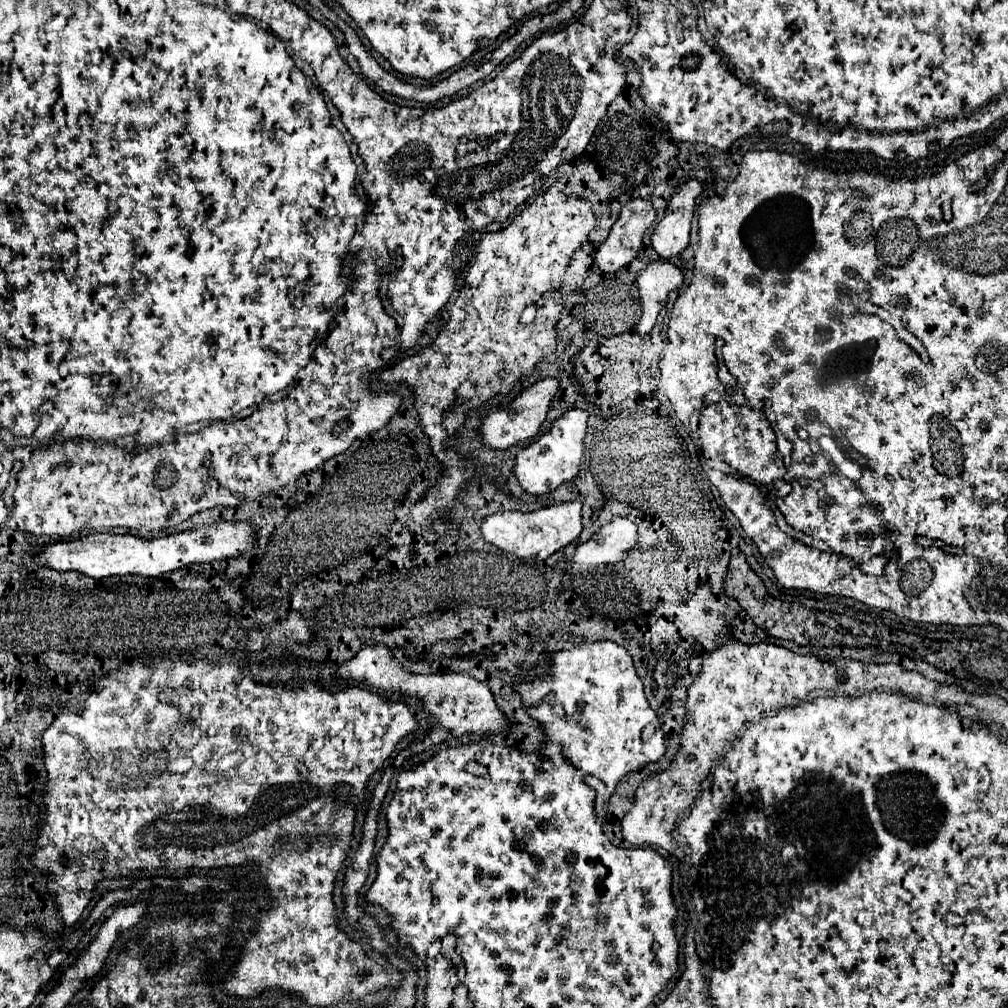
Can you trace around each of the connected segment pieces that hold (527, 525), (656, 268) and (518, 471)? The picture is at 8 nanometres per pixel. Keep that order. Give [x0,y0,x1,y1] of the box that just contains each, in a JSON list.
[[481,502,581,560],[635,260,683,334],[511,408,587,494]]

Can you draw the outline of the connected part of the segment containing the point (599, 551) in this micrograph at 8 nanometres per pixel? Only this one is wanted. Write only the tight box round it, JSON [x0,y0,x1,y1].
[573,518,637,568]

